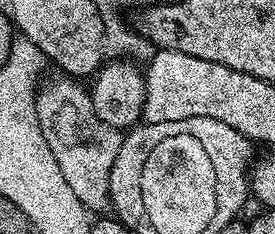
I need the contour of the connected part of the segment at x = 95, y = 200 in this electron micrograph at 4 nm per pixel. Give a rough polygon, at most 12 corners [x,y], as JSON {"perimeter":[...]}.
{"perimeter":[[73,78],[37,89],[37,117],[71,194],[110,207],[122,129]]}

